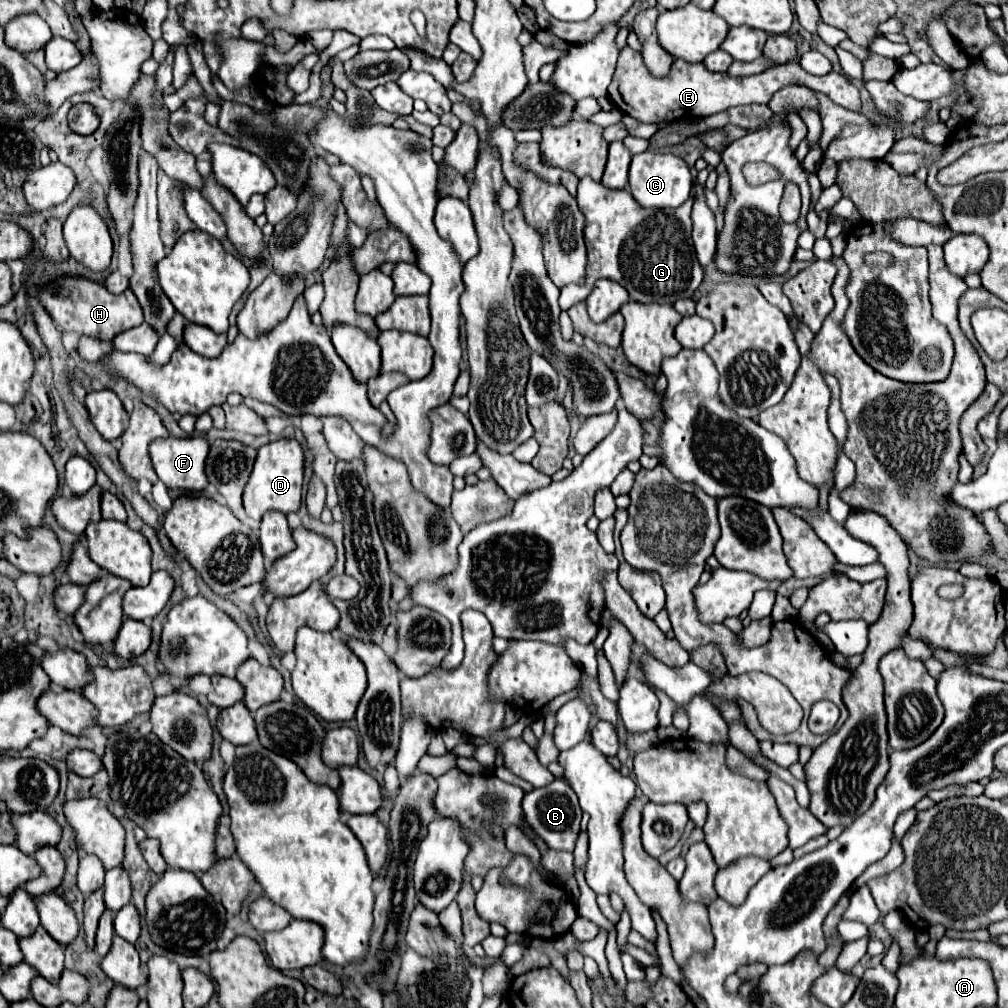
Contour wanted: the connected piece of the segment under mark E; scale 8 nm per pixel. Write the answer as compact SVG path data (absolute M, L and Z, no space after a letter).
M624 48L618 56L618 66L612 78L612 84L608 88L608 94L616 108L626 112L628 116L642 120L642 122L674 122L682 118L706 118L710 114L728 110L732 106L744 106L744 104L768 104L774 92L778 92L784 86L806 86L814 92L826 94L834 104L860 112L860 92L858 88L838 72L830 72L826 76L814 76L808 74L798 62L788 62L782 66L774 66L762 74L746 76L746 78L730 78L726 72L710 72L704 68L702 62L686 64L684 60L674 60L670 76L658 80L654 76L648 76L646 66L642 64L640 52L634 52L632 48Z

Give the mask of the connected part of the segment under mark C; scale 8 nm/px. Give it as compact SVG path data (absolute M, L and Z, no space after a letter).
M642 152L630 162L630 194L644 208L678 208L692 194L692 174L686 162L670 152Z

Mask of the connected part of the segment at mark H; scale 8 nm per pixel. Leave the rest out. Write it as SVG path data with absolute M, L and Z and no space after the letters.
M68 276L68 286L64 284L66 278L58 278L58 286L56 282L52 282L44 286L40 292L40 302L46 306L48 314L62 330L94 336L98 340L112 340L116 334L136 328L138 324L144 322L142 308L130 290L114 296L106 290L104 284L96 284L84 278L70 278L70 276Z

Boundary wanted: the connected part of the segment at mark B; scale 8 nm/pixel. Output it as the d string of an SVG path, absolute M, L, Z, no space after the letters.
M554 780L544 788L536 788L524 796L522 802L526 822L536 830L536 834L552 848L552 850L566 850L572 852L578 832L580 832L580 818L582 810L578 806L578 798L574 790L568 786L566 780Z

